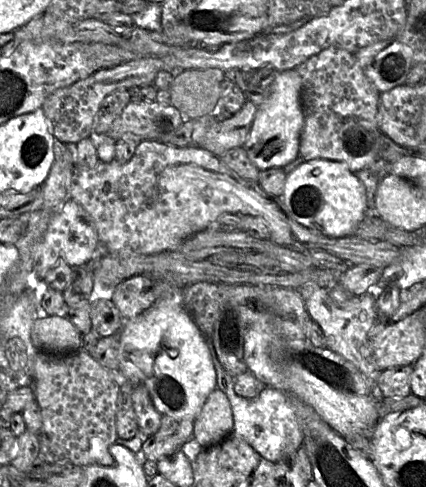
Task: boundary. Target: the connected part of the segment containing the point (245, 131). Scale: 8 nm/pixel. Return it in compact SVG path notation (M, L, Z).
M246 101L244 106L230 119L216 121L210 126L198 147L215 156L235 147L242 147L249 134L258 106Z

